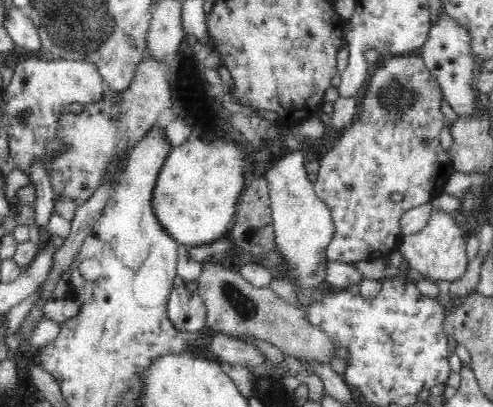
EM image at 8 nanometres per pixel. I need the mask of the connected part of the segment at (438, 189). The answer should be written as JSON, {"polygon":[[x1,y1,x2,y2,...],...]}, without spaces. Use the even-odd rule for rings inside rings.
{"polygon":[[411,54,410,56,392,56,391,59,386,59,377,65,366,92,364,93,364,103,360,103,360,111,350,126,343,129,343,132,337,140,333,141,333,146,329,151,324,153,319,160,319,170,317,179,313,183,315,192,318,197,328,206,331,211,336,233,328,245,326,256,329,261,339,263,352,264,360,261,374,261,383,257,386,259,394,250,399,249,401,243,400,219,402,215,414,207,422,204,428,204,435,196,443,192,444,182,446,178,453,172,453,166,450,161,451,152,448,152,440,146,440,131,444,129,444,115,441,113,440,103,444,100,443,91,437,82,437,79,431,74,427,68,425,61,419,54]]}

